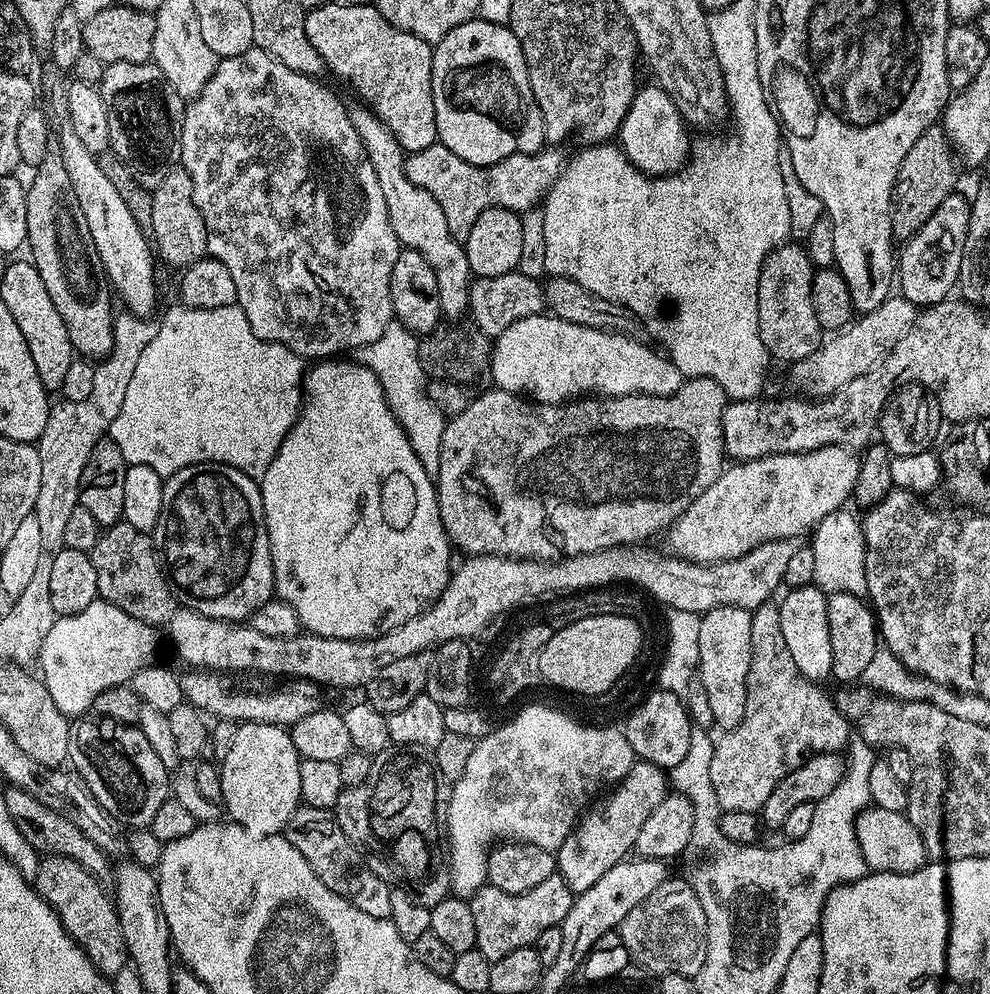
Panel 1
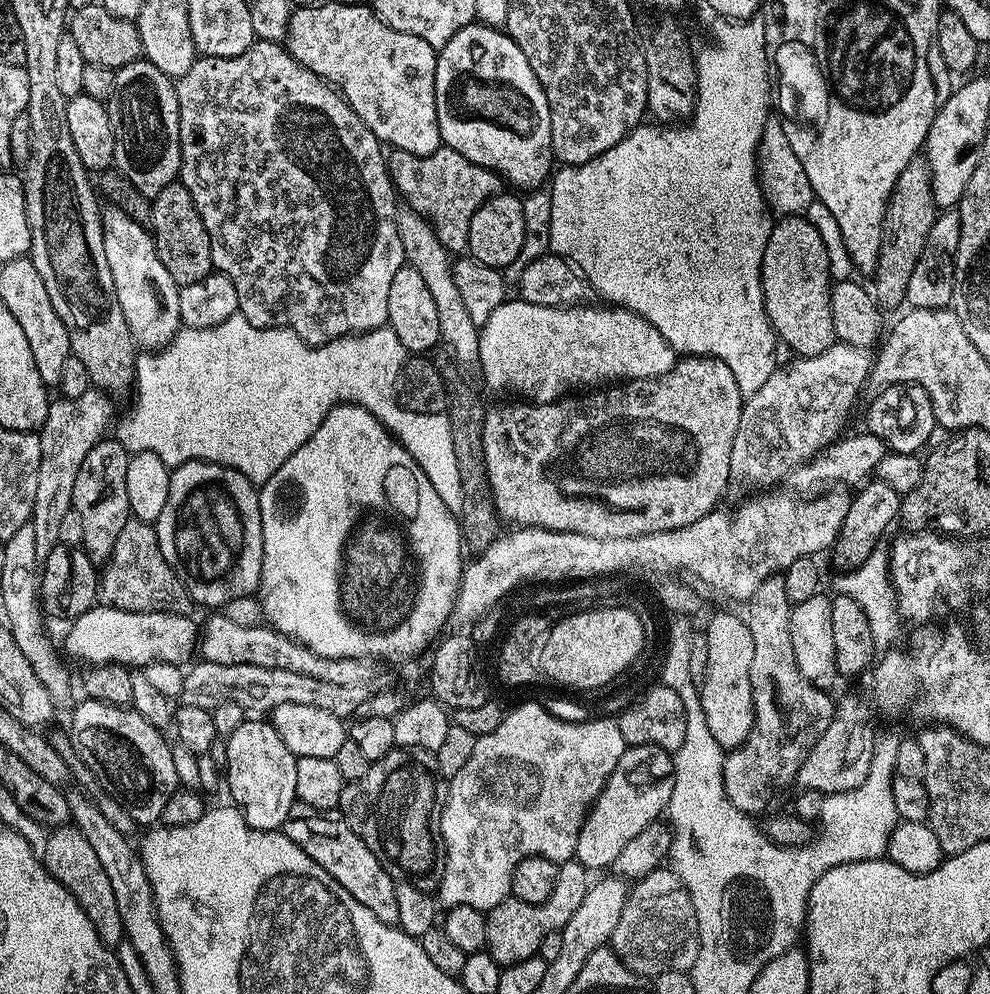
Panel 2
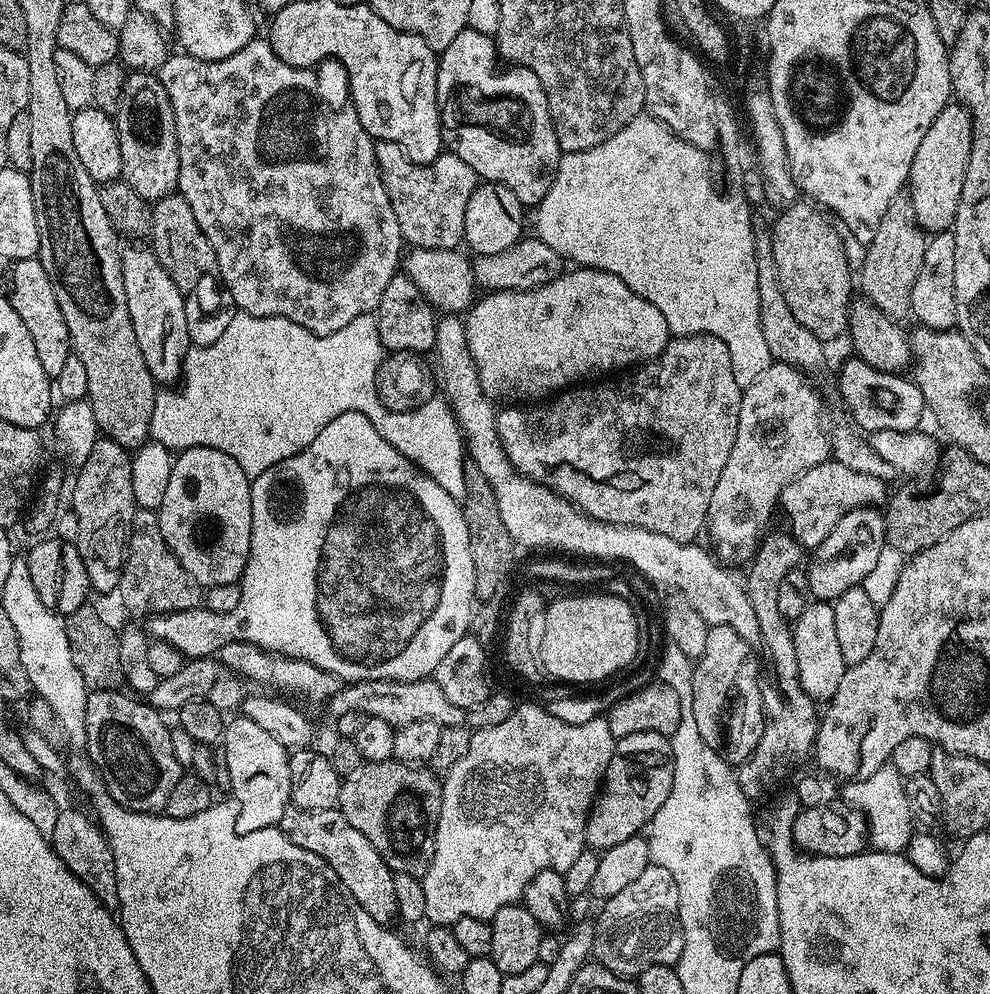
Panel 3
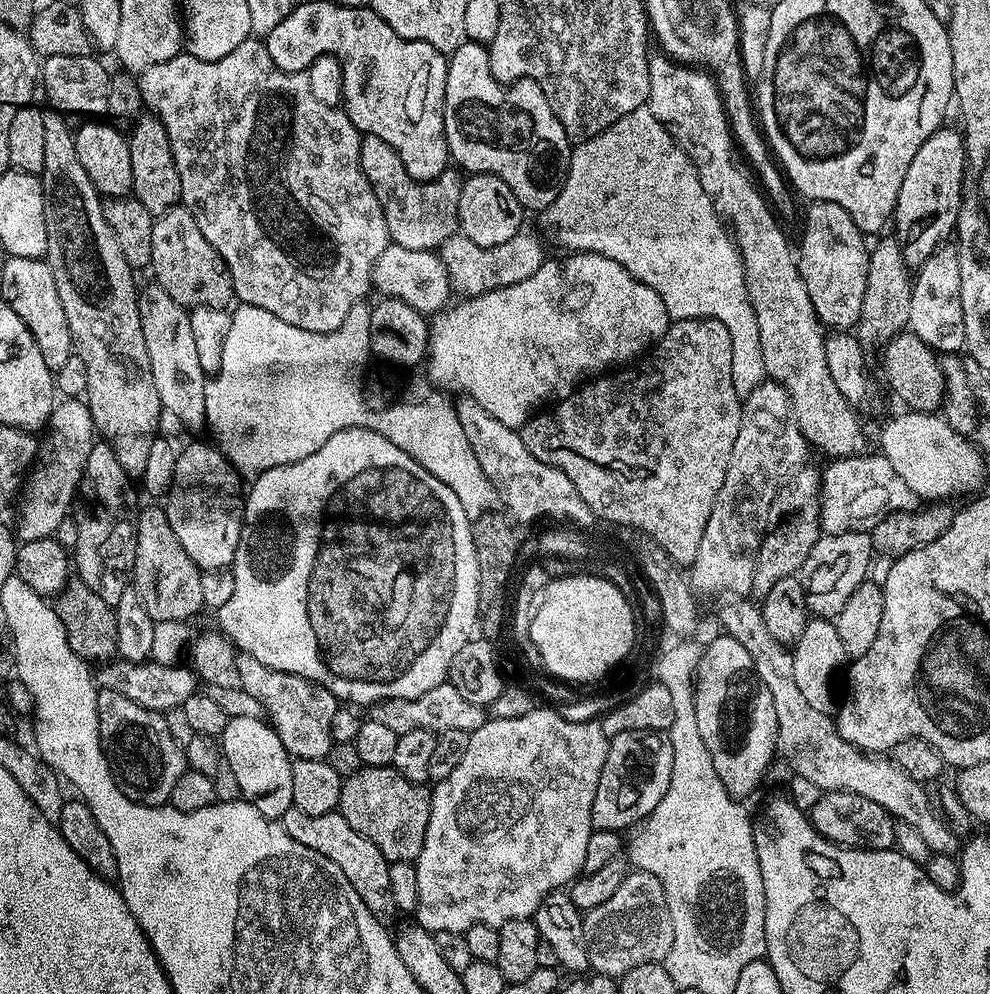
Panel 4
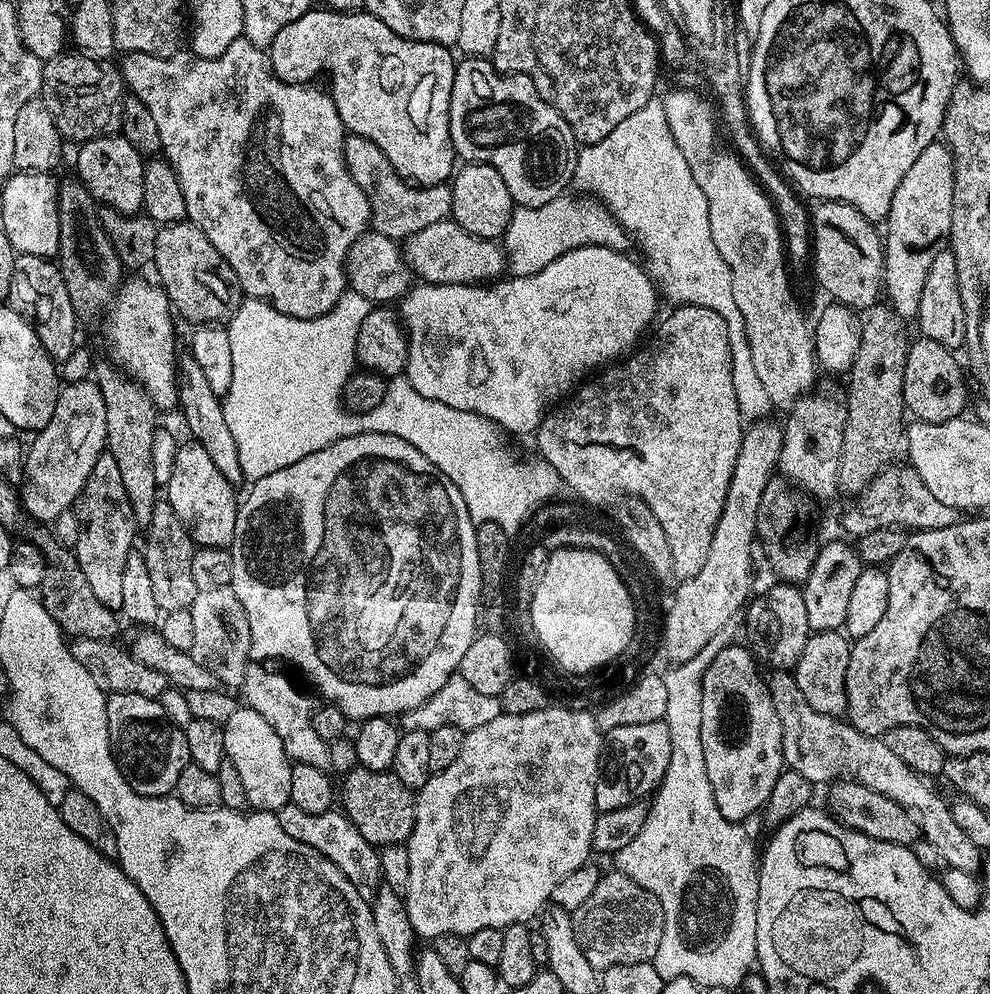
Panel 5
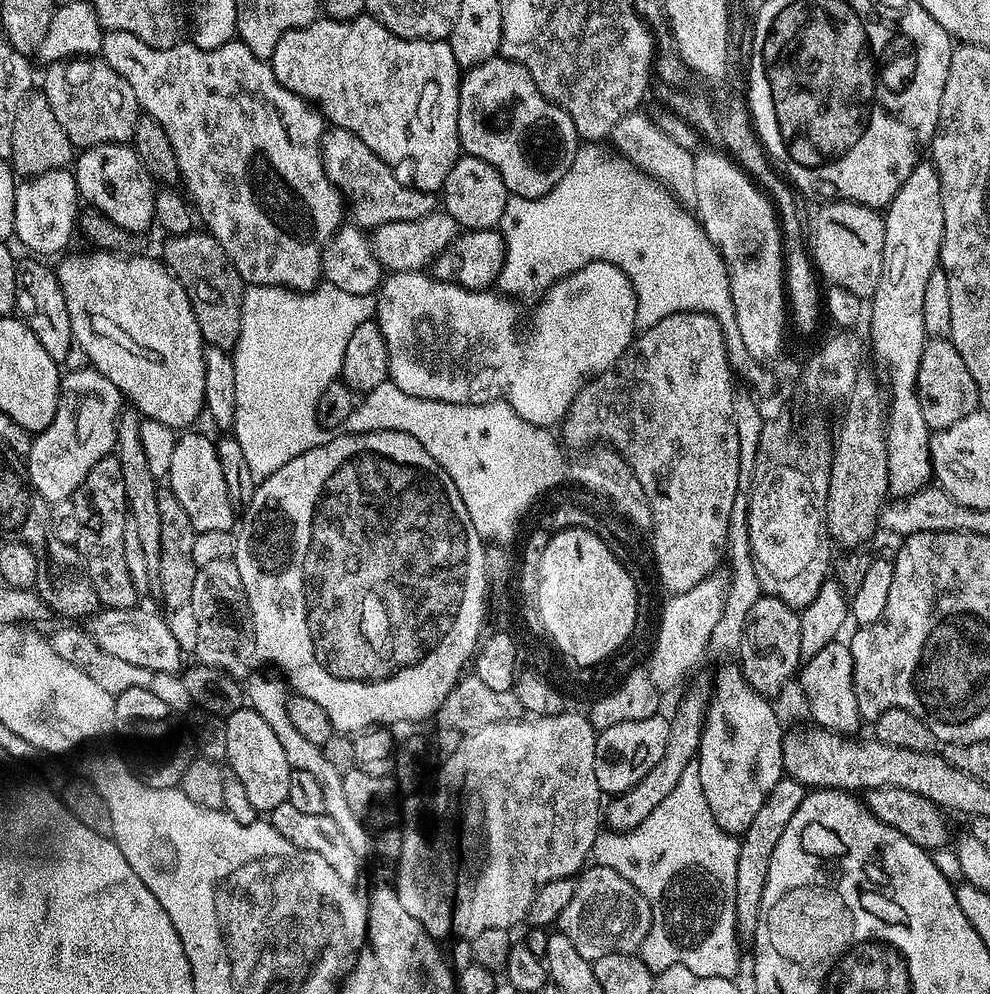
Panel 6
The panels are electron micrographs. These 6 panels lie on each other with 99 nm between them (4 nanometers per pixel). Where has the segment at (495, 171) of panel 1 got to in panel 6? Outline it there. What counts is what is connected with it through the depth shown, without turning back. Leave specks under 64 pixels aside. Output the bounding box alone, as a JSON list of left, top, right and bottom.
[320,127,438,230]

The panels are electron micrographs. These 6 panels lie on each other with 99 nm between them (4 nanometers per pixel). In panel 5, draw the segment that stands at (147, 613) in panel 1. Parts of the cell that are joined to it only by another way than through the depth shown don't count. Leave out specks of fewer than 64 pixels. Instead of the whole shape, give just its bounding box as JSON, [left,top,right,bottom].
[142,498,197,613]

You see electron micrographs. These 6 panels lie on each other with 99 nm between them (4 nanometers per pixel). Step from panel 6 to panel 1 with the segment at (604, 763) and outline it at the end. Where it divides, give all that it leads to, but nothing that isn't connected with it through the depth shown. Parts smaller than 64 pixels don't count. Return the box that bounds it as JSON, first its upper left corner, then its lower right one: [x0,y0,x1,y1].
[554,760,670,894]

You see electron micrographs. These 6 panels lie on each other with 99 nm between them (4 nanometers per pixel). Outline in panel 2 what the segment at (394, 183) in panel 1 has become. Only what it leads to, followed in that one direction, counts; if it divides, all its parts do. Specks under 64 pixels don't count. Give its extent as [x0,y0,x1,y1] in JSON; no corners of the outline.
[396,210,480,368]

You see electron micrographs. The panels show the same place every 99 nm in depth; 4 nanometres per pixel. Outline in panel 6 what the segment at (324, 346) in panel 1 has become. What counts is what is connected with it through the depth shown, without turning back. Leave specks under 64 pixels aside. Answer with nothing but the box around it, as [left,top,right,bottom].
[99,31,346,292]

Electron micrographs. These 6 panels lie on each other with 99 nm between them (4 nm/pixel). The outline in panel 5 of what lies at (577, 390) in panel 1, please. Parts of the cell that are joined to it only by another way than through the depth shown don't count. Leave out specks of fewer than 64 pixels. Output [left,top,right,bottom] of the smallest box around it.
[398,246,657,433]

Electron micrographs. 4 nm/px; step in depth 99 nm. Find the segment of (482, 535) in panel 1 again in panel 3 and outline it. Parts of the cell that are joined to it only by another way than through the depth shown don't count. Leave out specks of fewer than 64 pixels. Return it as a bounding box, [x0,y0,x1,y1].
[496,332,742,544]

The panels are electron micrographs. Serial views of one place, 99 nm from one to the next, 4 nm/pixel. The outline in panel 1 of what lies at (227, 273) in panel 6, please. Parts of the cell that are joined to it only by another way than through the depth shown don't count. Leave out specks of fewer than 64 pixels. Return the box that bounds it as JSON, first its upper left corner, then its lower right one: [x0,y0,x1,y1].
[150,166,208,270]

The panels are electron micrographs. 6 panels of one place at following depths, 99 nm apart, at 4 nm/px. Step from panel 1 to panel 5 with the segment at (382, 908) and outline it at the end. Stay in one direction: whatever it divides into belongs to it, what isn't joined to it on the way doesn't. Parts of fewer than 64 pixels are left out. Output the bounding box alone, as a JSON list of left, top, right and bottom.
[274,802,382,901]

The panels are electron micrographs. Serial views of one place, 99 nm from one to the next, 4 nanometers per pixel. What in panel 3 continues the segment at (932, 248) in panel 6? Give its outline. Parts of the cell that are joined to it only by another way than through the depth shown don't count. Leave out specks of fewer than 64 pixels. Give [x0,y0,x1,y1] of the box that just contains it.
[906,102,972,234]

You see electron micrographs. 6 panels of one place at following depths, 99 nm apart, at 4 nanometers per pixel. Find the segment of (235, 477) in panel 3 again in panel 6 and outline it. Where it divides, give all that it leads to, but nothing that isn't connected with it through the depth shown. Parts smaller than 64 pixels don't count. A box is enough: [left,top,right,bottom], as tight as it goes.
[166,430,238,533]

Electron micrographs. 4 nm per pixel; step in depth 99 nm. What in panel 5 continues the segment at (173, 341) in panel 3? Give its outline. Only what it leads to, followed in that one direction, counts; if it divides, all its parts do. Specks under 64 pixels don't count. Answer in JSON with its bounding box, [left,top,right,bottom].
[178,354,245,486]

